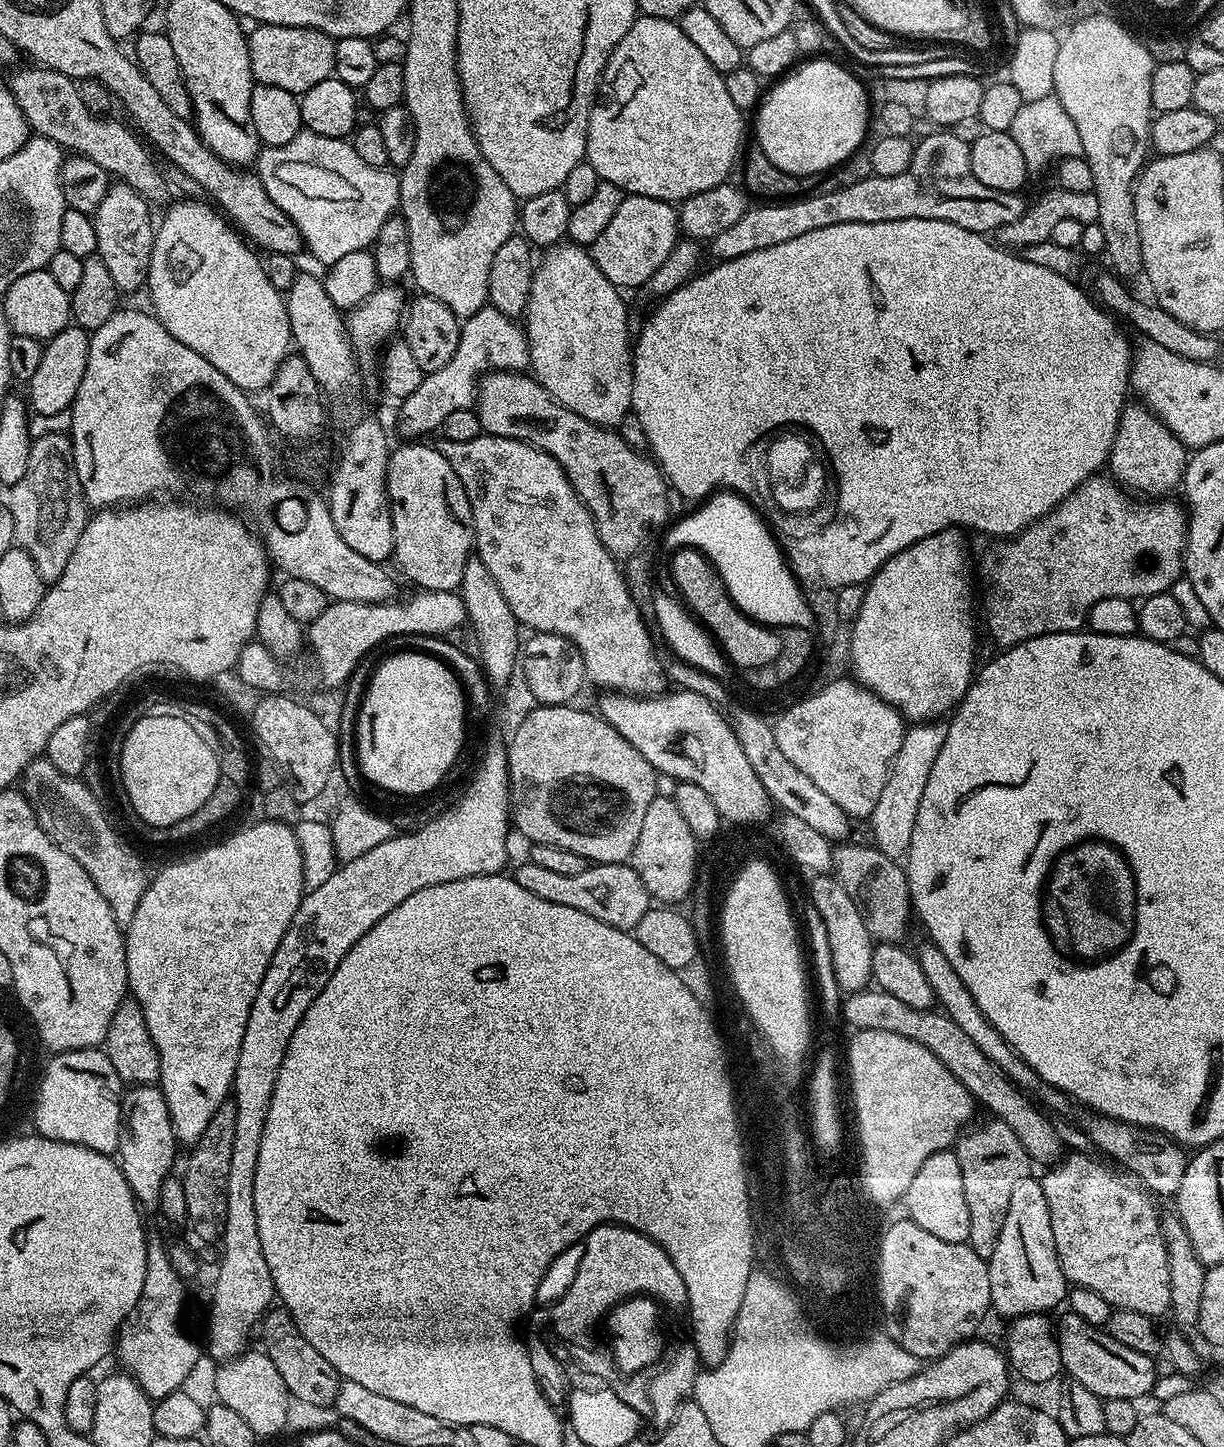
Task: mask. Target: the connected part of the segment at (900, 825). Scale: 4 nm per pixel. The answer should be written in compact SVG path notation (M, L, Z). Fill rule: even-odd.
M920 722L909 727L902 738L902 746L890 766L890 774L886 778L886 786L882 786L882 795L878 798L878 806L874 806L870 817L874 846L886 858L900 862L907 857L910 850L910 837L914 834L914 818L918 818L918 805L922 803L922 794L926 790L926 781L930 778L930 769L938 758L938 750L942 750L942 742L946 742L947 723Z

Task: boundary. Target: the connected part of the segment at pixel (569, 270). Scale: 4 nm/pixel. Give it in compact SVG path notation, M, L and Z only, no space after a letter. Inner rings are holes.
M561 242L559 244L553 244L541 256L544 257L541 260L539 257L538 263L535 265L532 273L530 294L528 295L528 306L526 309L526 317L528 316L526 333L528 343L530 344L529 358L531 360L531 375L558 403L566 406L570 410L574 410L574 414L578 414L590 422L599 424L601 428L615 429L622 422L623 416L632 411L632 349L634 344L630 336L628 340L628 308L624 305L623 298L620 297L623 296L621 289L617 288L615 284L612 284L610 278L606 278L606 274L602 274L602 270L598 270L591 251L587 247L571 242Z

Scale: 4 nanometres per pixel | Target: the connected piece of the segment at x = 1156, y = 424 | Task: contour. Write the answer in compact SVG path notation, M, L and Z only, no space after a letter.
M1125 403L1120 412L1120 421L1116 427L1116 437L1112 451L1106 461L1113 468L1115 479L1125 489L1133 493L1145 492L1145 497L1160 498L1172 487L1179 485L1184 478L1184 468L1188 465L1189 449L1160 420L1157 420L1143 403Z

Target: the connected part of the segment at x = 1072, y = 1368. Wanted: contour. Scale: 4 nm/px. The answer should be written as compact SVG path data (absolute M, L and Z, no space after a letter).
M1065 1311L1063 1315L1060 1325L1057 1323L1054 1331L1060 1343L1063 1371L1069 1372L1077 1385L1093 1392L1101 1401L1126 1398L1136 1402L1139 1396L1147 1397L1151 1393L1158 1377L1157 1361L1153 1357L1132 1350L1130 1346L1122 1346L1122 1342L1118 1342L1109 1332L1078 1318L1078 1314Z

